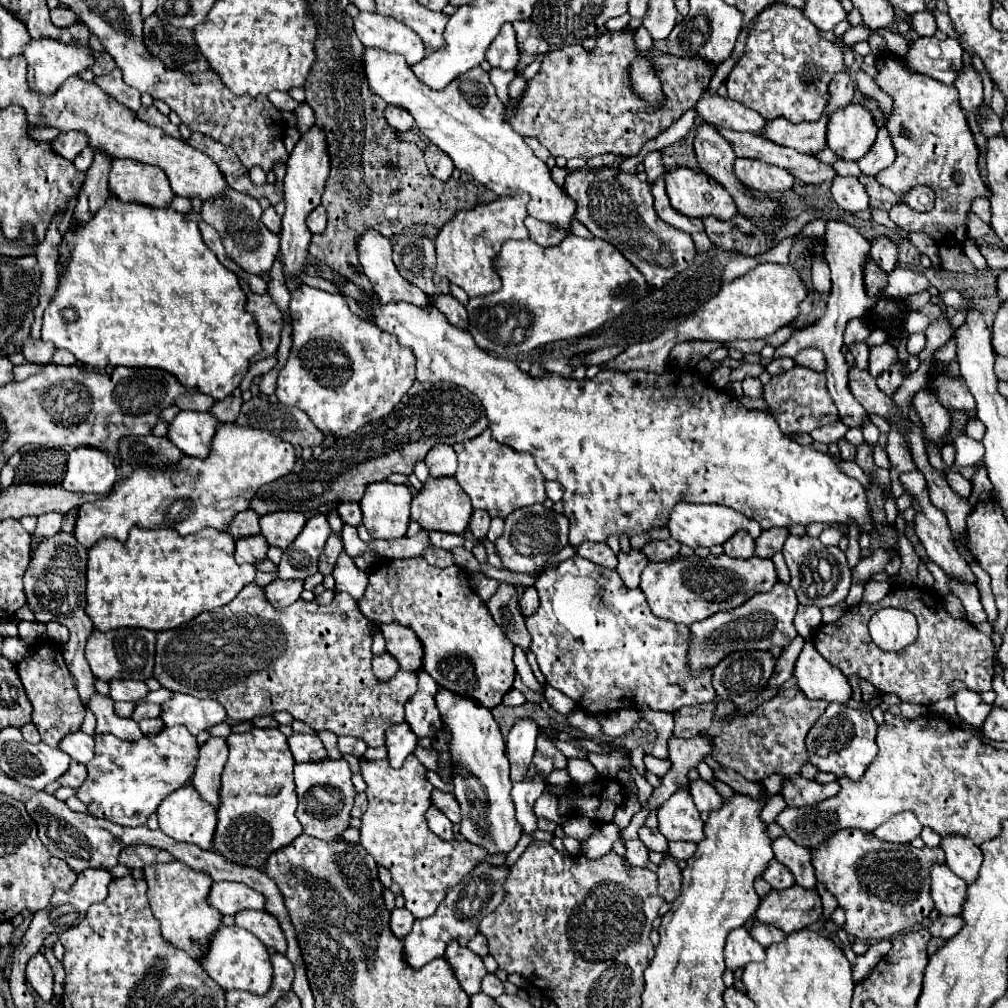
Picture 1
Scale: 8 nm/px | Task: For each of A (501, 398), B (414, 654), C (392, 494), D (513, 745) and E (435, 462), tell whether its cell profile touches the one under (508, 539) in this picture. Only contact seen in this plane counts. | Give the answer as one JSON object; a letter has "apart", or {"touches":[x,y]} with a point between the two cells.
{"A":{"touches":[568,526]},"B":"apart","C":"apart","D":"apart","E":"apart"}

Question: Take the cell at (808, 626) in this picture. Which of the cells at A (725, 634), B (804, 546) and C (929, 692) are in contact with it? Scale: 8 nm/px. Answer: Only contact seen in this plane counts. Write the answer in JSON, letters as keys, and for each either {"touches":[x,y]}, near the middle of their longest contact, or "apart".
{"A":{"touches":[793,622]},"B":{"touches":[810,605]},"C":{"touches":[816,631]}}

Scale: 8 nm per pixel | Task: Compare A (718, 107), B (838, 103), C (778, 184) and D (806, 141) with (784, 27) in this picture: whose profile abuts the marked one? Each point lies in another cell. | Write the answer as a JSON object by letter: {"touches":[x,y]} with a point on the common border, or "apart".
{"A":{"touches":[747,107]},"B":{"touches":[827,90]},"C":"apart","D":{"touches":[793,122]}}

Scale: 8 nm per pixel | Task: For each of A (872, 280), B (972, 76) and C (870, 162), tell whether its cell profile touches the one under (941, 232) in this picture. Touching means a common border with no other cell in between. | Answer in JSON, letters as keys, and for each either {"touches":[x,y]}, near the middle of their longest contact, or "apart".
{"A":"apart","B":{"touches":[957,96]},"C":{"touches":[893,149]}}

